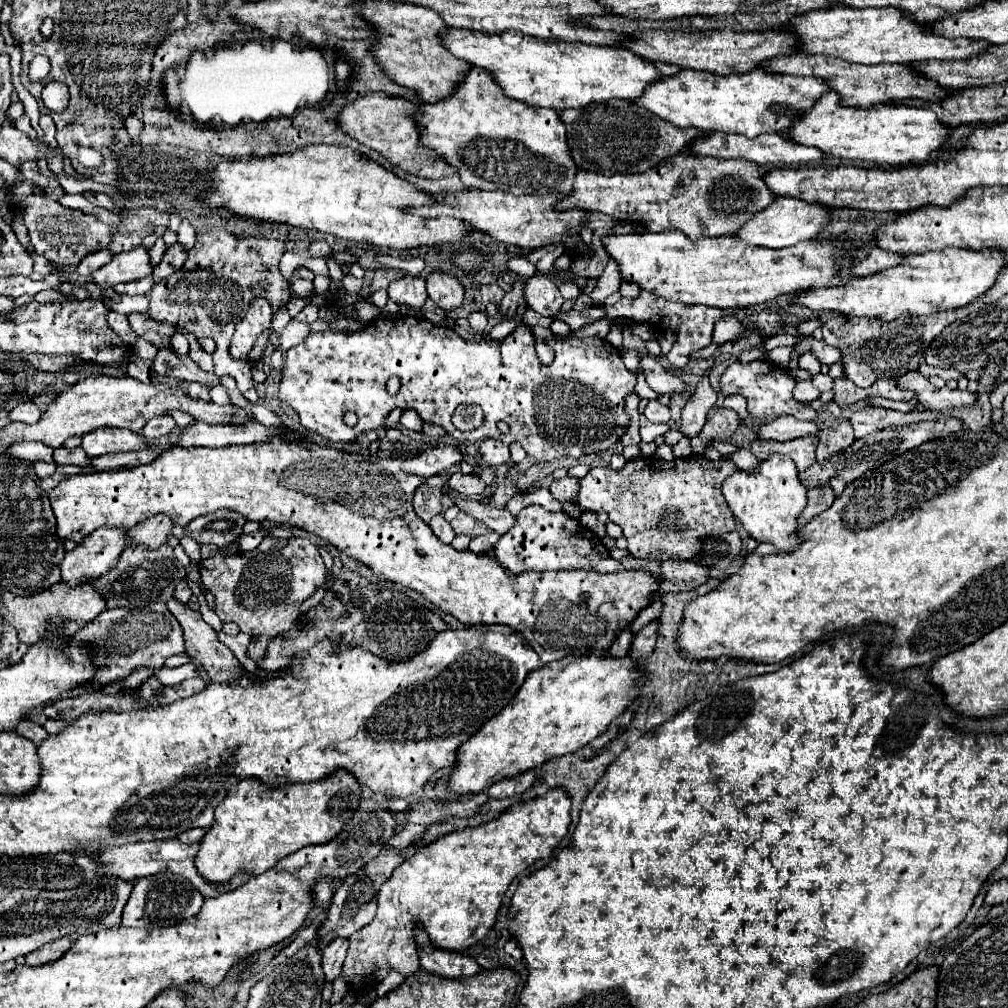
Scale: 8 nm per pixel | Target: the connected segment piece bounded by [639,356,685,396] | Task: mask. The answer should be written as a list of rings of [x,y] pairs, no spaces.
[[[643,356],[639,362],[643,364],[647,384],[659,396],[663,396],[663,394],[675,394],[675,392],[681,394],[685,390],[685,382],[679,376],[667,372],[663,366],[659,366],[659,362],[653,356]]]

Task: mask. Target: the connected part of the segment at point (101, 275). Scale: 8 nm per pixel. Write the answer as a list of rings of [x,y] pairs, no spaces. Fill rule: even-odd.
[[[137,246],[129,252],[117,254],[117,258],[113,258],[109,264],[93,272],[91,278],[99,288],[107,288],[119,282],[133,282],[137,278],[145,278],[151,274],[153,274],[153,264],[151,264],[149,250]]]

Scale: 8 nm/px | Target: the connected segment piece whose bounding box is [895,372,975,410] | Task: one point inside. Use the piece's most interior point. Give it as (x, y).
(928, 396)

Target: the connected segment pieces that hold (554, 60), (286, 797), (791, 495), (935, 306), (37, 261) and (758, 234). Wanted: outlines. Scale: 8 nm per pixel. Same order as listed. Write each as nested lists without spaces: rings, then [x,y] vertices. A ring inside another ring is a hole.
[[[451,28],[443,38],[445,48],[453,56],[489,70],[503,88],[505,96],[527,102],[529,106],[553,108],[557,112],[611,98],[635,100],[643,94],[649,82],[663,78],[655,64],[623,48],[585,46],[579,42],[541,42],[539,38],[529,36],[521,36],[521,42],[511,46],[505,42],[503,34],[487,34],[465,28]]]
[[[339,768],[323,780],[289,784],[279,788],[267,788],[265,782],[257,778],[245,778],[235,788],[229,790],[227,798],[215,808],[215,820],[207,834],[201,840],[201,848],[195,858],[199,874],[209,882],[229,882],[235,872],[245,870],[251,874],[263,874],[273,868],[281,858],[309,846],[309,844],[327,844],[343,830],[343,816],[353,816],[361,802],[361,784],[347,770]]]
[[[773,454],[767,460],[761,460],[753,472],[737,470],[723,482],[721,490],[731,512],[743,524],[751,538],[755,538],[757,542],[773,544],[781,552],[791,552],[795,548],[795,520],[807,506],[807,490],[799,482],[797,468],[791,458]]]
[[[947,248],[943,252],[907,254],[899,266],[877,272],[873,276],[849,280],[835,288],[817,288],[803,292],[795,304],[813,310],[837,310],[849,316],[869,316],[881,320],[895,320],[901,316],[935,314],[937,310],[953,310],[967,306],[983,296],[997,280],[997,274],[1007,268],[1001,250],[959,250]]]
[[[30,243],[28,247],[29,253],[34,260],[34,272],[40,274],[41,276],[46,276],[47,274],[55,274],[56,270],[51,265],[50,261],[47,260],[44,256],[38,255],[33,248],[33,245]]]
[[[777,198],[769,208],[761,210],[755,214],[755,218],[751,218],[739,232],[737,238],[741,238],[743,242],[751,244],[751,246],[767,246],[767,248],[785,248],[785,246],[793,246],[799,244],[803,240],[811,240],[815,238],[827,224],[831,222],[831,210],[821,206],[821,204],[813,204],[813,202],[801,202],[797,198]]]

